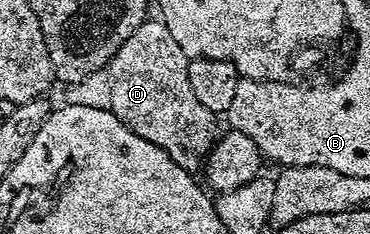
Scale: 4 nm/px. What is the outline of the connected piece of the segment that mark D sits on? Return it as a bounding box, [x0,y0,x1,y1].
[108,19,218,171]

